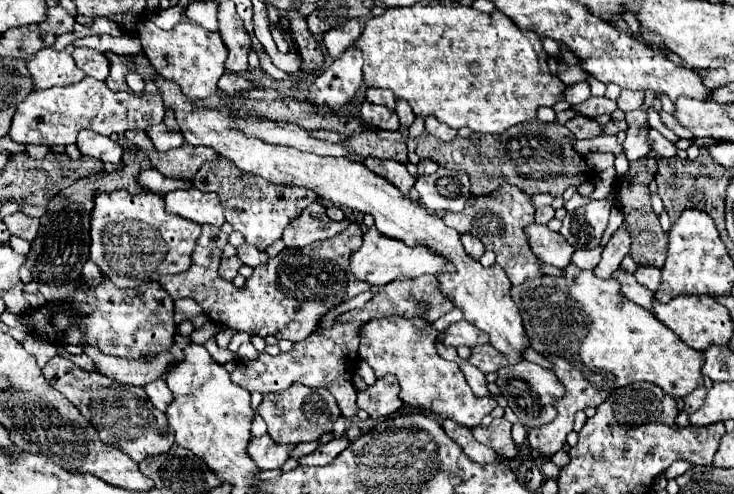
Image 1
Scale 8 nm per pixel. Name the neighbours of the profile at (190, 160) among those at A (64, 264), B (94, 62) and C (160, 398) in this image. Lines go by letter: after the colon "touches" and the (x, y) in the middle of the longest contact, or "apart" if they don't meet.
A: touches (145, 155)
B: apart
C: apart

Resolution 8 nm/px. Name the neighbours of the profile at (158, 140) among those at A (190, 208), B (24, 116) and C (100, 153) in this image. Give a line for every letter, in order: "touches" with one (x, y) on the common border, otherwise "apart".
A: apart
B: touches (154, 125)
C: apart

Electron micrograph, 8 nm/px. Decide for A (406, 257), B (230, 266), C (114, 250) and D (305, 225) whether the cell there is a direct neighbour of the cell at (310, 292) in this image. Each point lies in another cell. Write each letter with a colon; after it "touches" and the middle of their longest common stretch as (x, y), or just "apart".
A: touches (349, 262)
B: touches (218, 271)
C: touches (182, 271)
D: touches (323, 239)

